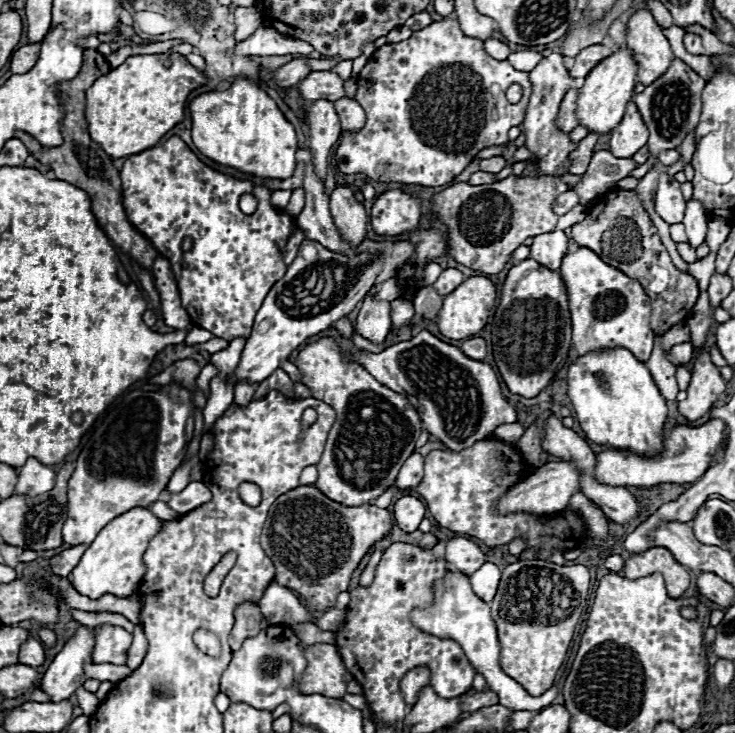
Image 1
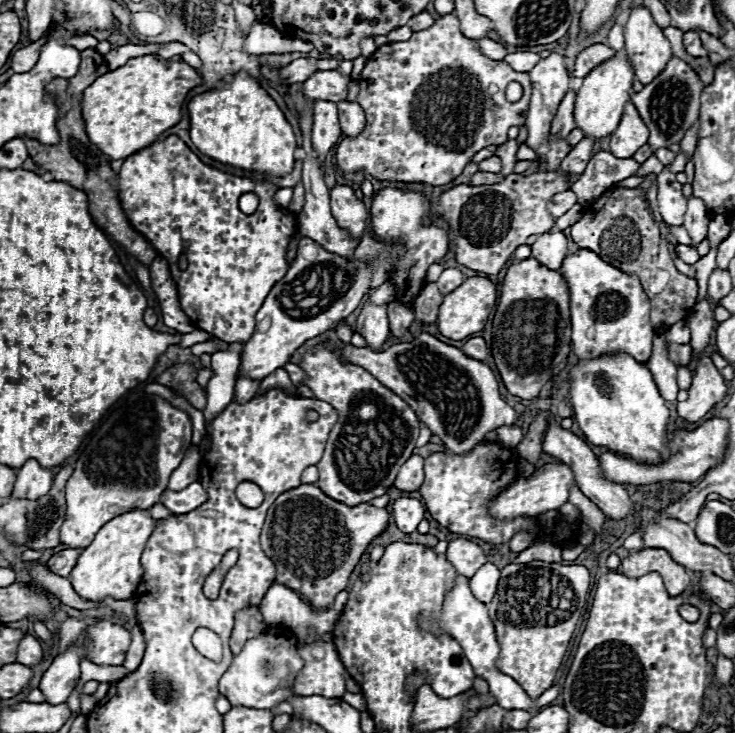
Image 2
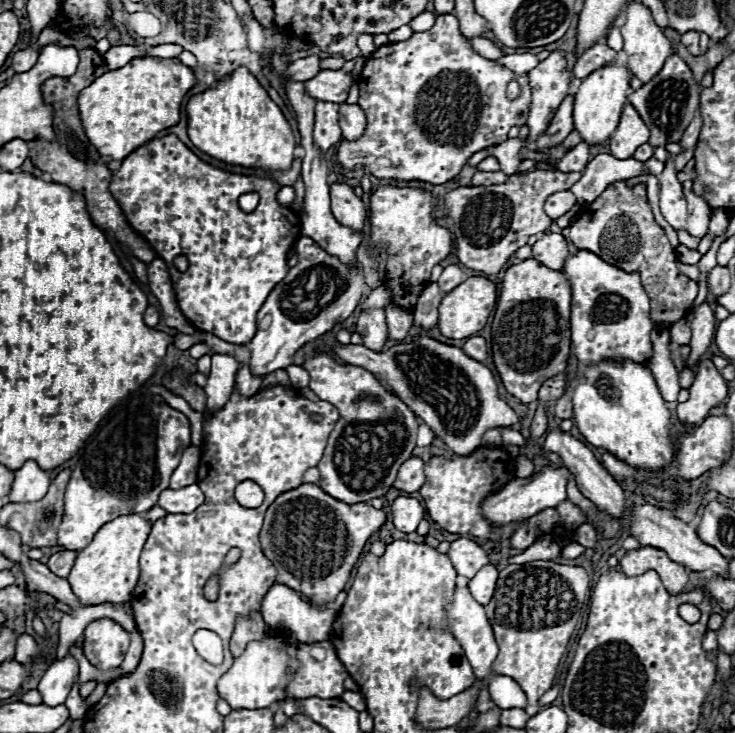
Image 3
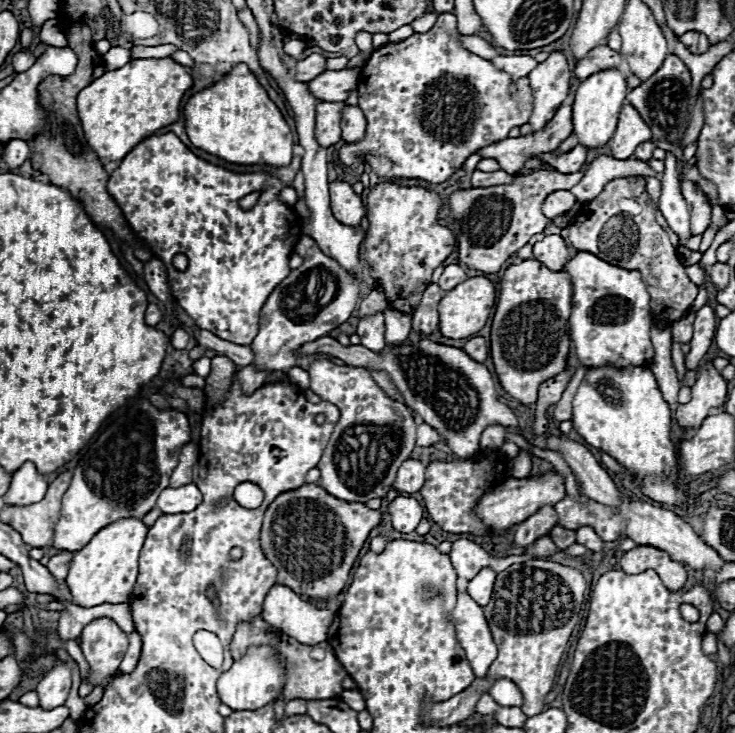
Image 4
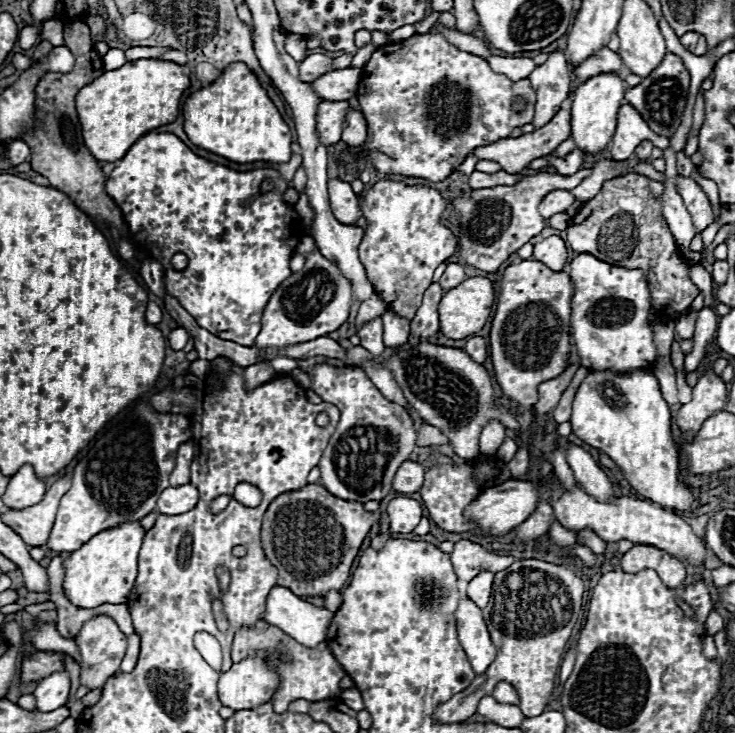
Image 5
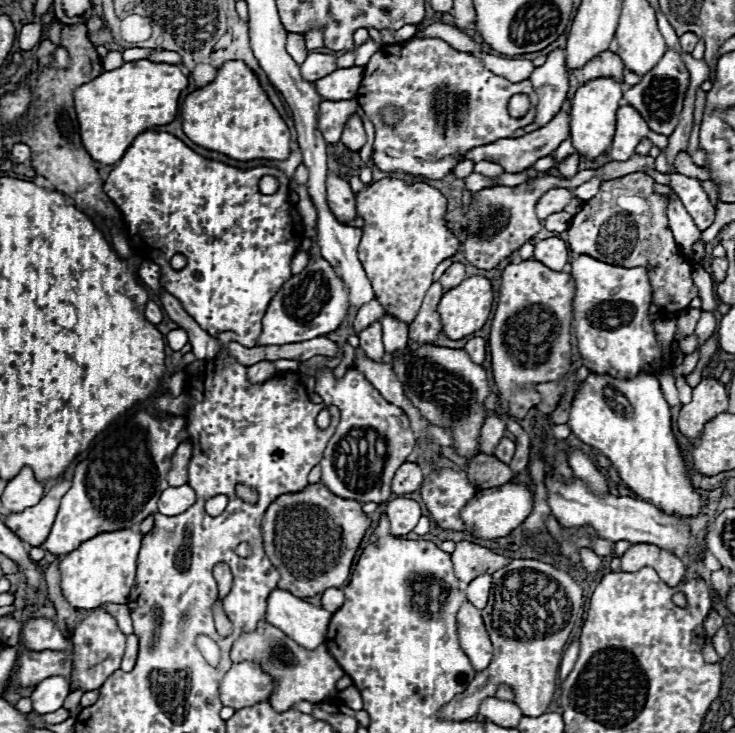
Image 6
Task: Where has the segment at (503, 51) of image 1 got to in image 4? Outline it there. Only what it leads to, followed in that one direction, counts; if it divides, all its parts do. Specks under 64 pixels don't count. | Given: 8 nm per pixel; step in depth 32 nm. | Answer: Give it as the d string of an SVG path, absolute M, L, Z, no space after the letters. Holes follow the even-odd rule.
M458 34L458 42L460 42L466 50L470 50L470 52L474 52L474 54L486 58L486 60L498 56L498 50L496 50L488 40L484 40L484 38L480 38L480 36L460 36L460 34Z

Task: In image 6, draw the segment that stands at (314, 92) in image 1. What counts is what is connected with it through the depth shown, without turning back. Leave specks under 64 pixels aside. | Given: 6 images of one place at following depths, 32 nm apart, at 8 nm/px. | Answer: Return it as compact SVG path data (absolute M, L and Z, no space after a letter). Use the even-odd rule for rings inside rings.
M340 68L320 80L316 80L316 90L324 100L350 100L356 96L362 82L362 68Z

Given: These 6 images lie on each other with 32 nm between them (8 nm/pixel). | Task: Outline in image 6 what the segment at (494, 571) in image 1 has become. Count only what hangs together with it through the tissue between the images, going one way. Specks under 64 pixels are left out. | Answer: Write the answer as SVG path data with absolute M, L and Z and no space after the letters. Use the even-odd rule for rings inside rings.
M482 574L468 584L466 600L472 602L478 610L482 610L488 602L488 592L490 592L490 574Z

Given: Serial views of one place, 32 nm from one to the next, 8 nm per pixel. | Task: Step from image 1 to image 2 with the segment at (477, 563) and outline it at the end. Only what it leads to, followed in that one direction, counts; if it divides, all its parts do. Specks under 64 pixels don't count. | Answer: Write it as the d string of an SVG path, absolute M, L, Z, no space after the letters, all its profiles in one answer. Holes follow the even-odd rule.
M456 538L448 542L446 558L452 562L456 572L466 578L474 576L474 572L478 572L478 568L482 568L482 564L488 562L484 550L476 542L470 542L466 538Z

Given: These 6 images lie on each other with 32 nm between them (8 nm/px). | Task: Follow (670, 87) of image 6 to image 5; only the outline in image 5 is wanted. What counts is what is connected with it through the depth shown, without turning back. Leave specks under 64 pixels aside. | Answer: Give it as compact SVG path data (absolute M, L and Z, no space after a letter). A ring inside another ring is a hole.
M668 52L664 56L664 60L658 64L658 68L654 68L652 74L642 78L642 82L638 86L626 90L624 96L630 96L630 104L642 114L642 118L648 122L648 126L656 134L672 138L672 134L676 132L676 128L680 124L680 116L684 112L684 106L686 106L688 86L690 86L688 70L684 68L682 60L676 54Z

